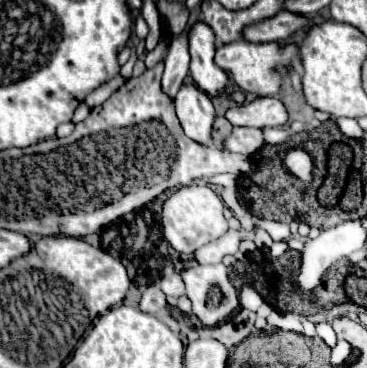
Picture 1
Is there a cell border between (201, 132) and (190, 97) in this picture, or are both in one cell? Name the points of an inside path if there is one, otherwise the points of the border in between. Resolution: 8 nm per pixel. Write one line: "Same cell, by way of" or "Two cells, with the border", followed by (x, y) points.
Same cell, by way of (199, 115)

